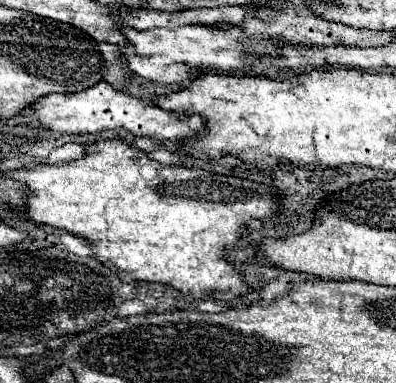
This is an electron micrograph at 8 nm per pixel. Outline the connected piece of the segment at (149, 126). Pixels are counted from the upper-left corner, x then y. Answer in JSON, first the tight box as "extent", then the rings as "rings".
{"extent":[34,82,206,142],"rings":[[[98,82],[96,86],[76,94],[48,94],[34,102],[34,110],[42,126],[50,128],[54,134],[92,134],[106,128],[124,128],[134,136],[178,142],[196,136],[206,126],[204,118],[198,114],[190,114],[186,118],[174,110],[162,110],[154,102],[146,102],[142,98],[130,96],[128,92],[120,92],[108,82]]]}

